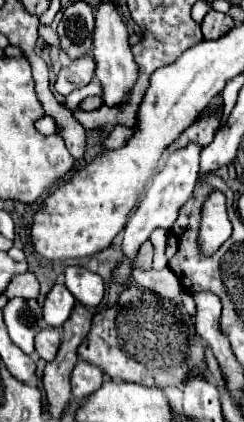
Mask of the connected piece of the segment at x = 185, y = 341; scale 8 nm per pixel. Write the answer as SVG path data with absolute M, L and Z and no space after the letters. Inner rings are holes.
M128 286L120 294L114 320L112 314L112 308L94 314L90 332L78 350L82 360L100 366L112 380L166 388L178 386L190 370L206 370L204 342L182 308L154 296L150 290Z

